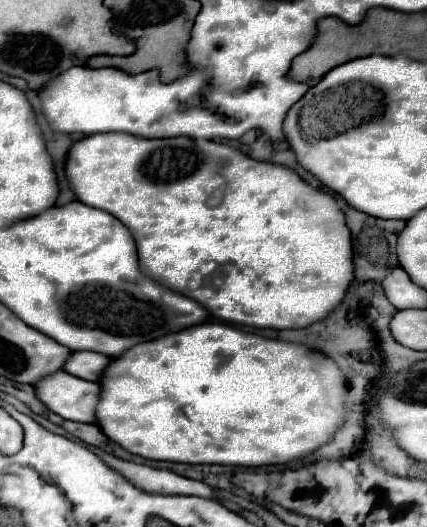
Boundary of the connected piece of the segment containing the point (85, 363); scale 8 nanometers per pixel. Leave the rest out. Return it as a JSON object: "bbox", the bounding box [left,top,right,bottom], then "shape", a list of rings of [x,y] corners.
{"bbox":[64,352,110,382],"shape":[[[72,352],[70,360],[66,360],[64,370],[82,380],[98,382],[108,364],[110,364],[110,358],[102,356],[98,352]]]}

